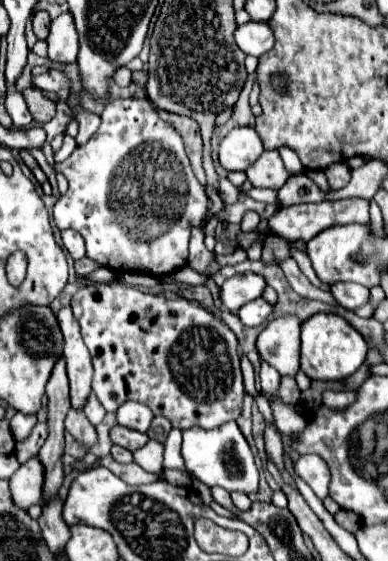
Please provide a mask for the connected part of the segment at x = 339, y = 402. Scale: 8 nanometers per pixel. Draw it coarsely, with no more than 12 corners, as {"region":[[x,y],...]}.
{"region":[[354,392],[322,394],[322,404],[330,408],[346,408],[354,402]]}

